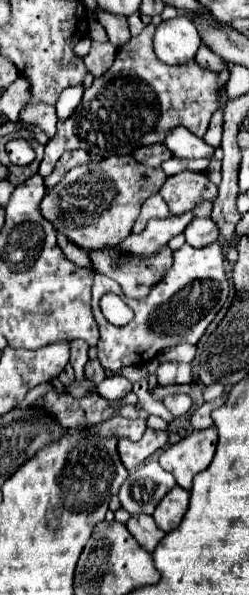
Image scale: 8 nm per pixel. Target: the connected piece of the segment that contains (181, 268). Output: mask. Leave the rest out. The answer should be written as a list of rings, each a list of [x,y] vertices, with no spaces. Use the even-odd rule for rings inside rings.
[[[220,241],[210,243],[208,247],[190,247],[188,243],[182,245],[178,251],[174,251],[174,265],[164,275],[162,283],[154,285],[150,295],[142,301],[130,299],[122,293],[120,285],[106,275],[96,273],[94,285],[92,285],[92,313],[100,327],[100,341],[98,341],[98,361],[106,371],[120,373],[122,367],[128,365],[140,365],[150,361],[156,353],[180,345],[180,343],[192,343],[196,345],[216,313],[224,307],[230,293],[230,283],[224,269],[224,245]],[[114,291],[124,299],[124,303],[134,311],[134,319],[124,327],[110,325],[100,307],[98,301],[104,293]]]

